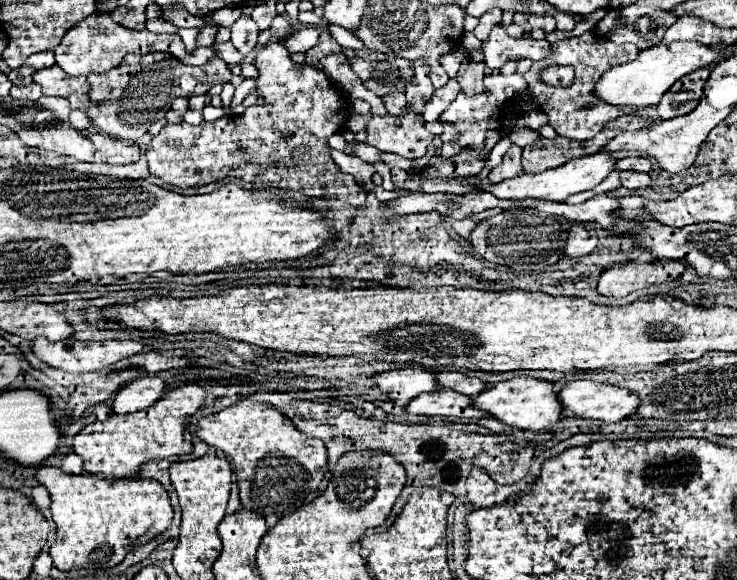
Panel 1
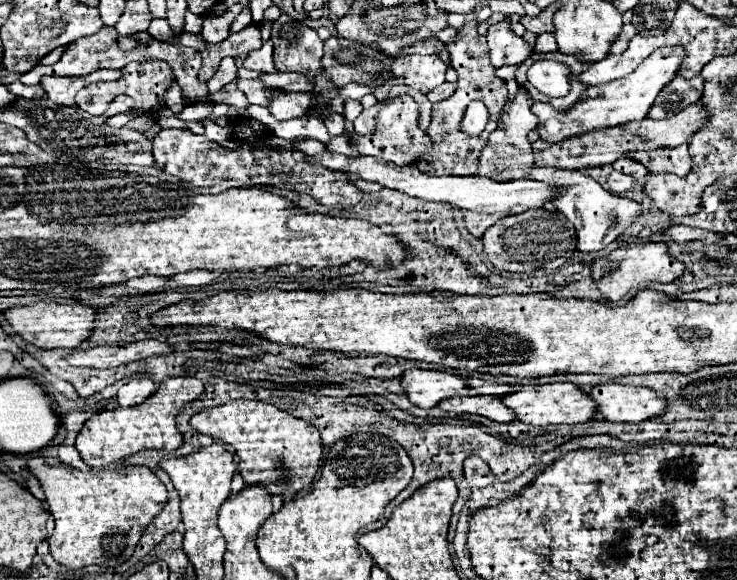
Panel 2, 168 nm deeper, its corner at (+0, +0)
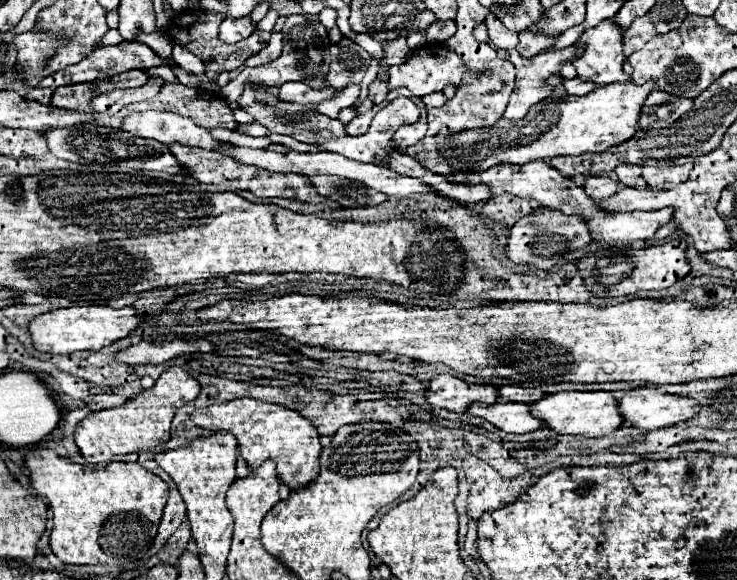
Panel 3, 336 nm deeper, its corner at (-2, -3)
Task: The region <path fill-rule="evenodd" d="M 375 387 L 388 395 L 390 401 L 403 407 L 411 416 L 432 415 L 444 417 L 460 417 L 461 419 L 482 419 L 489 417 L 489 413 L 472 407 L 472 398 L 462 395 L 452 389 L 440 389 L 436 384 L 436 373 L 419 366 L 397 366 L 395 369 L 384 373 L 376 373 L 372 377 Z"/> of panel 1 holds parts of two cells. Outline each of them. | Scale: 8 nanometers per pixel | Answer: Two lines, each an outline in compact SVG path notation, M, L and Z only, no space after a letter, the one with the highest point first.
M397 366L372 377L375 387L388 395L390 401L405 407L413 397L437 388L436 373L419 366Z
M436 388L435 391L421 393L406 404L404 410L411 416L432 415L444 417L460 417L461 419L482 419L489 413L475 409L471 405L472 398L452 389Z

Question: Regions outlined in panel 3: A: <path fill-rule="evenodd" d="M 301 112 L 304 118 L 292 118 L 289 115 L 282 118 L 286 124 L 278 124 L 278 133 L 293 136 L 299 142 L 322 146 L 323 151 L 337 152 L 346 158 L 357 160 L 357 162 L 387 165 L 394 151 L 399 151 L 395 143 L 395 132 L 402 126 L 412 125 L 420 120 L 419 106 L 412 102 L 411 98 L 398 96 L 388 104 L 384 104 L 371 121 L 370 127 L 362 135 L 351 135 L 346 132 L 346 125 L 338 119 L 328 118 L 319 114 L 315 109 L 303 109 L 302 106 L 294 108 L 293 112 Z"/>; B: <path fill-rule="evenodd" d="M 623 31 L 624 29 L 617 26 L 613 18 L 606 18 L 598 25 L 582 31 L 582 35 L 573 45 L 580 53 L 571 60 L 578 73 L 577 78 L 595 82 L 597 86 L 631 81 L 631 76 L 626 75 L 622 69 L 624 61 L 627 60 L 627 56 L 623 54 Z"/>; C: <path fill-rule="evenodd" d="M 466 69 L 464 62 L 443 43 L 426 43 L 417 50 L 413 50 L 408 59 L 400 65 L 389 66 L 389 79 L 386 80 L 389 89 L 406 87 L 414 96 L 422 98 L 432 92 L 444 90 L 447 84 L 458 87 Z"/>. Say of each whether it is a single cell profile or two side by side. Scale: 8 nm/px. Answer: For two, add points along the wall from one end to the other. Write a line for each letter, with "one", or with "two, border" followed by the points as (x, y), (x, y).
A: one
B: one
C: one

